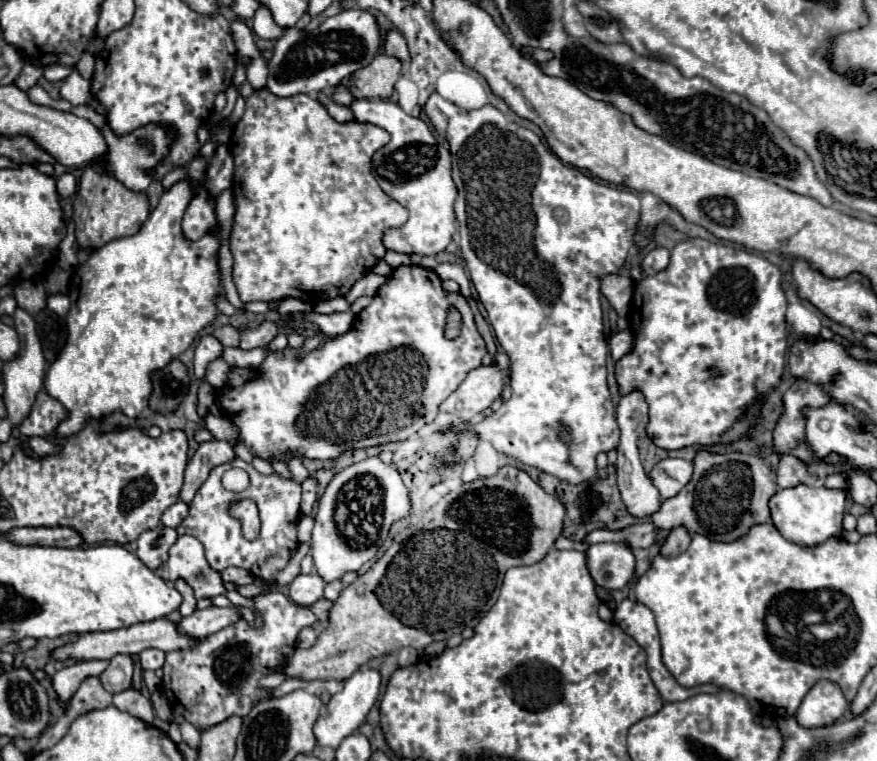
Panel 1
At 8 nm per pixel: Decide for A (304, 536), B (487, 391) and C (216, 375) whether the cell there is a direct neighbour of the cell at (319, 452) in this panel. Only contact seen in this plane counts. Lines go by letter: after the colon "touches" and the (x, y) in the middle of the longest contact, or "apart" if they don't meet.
A: apart
B: touches (459, 385)
C: touches (226, 380)

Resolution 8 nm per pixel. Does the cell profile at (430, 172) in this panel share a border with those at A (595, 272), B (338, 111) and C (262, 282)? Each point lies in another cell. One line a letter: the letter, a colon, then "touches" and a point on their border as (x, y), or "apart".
A: touches (456, 191)
B: touches (352, 113)
C: touches (378, 183)

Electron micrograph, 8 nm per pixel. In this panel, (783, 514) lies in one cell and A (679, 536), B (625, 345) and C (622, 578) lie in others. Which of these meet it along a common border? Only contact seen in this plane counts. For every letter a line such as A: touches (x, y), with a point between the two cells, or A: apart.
A: apart
B: apart
C: apart

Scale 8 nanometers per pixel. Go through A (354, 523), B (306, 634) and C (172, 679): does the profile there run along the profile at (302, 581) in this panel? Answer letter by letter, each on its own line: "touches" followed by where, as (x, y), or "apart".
A: touches (320, 576)
B: apart
C: touches (295, 601)

